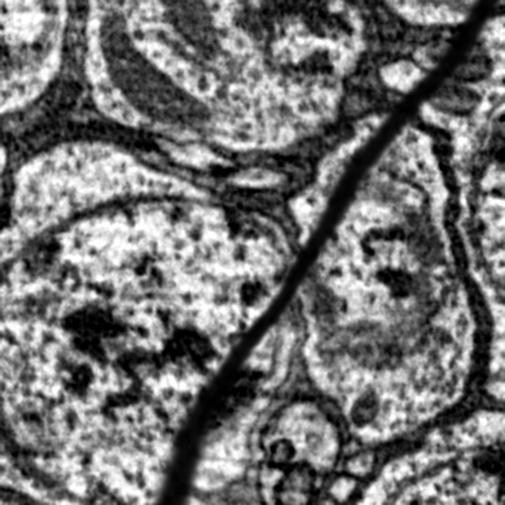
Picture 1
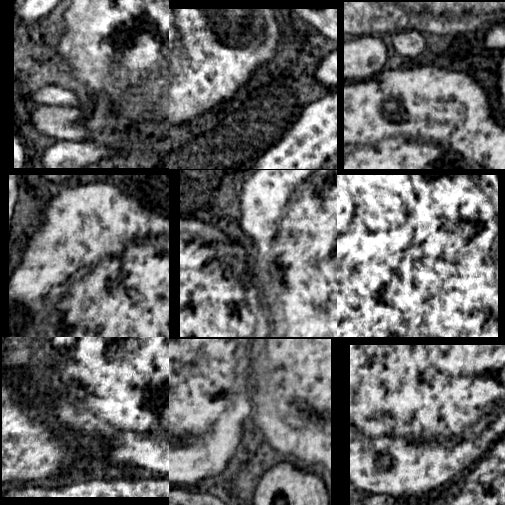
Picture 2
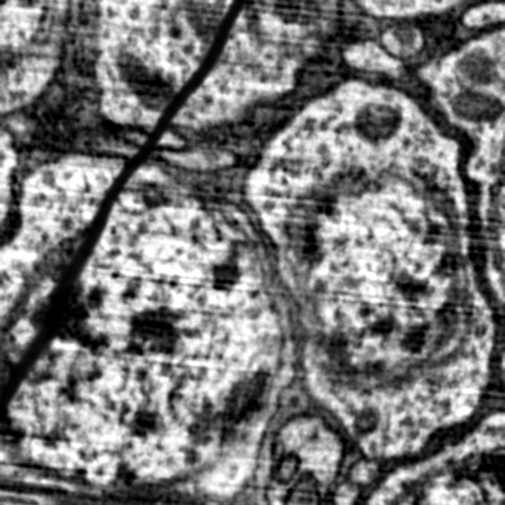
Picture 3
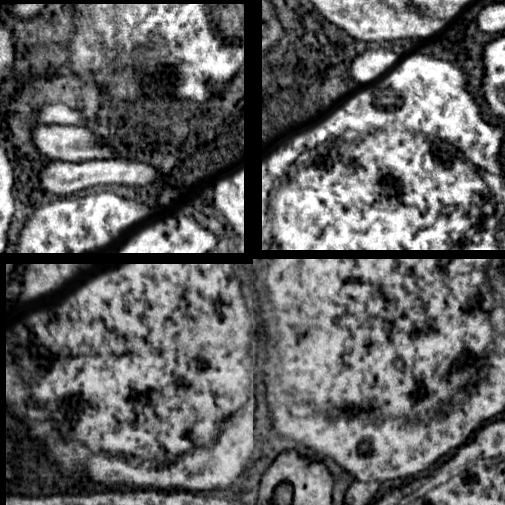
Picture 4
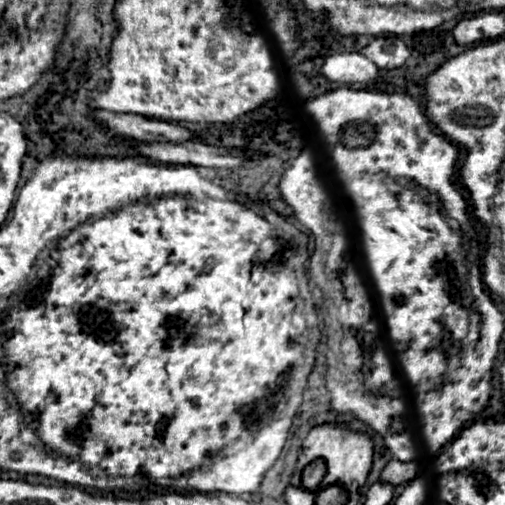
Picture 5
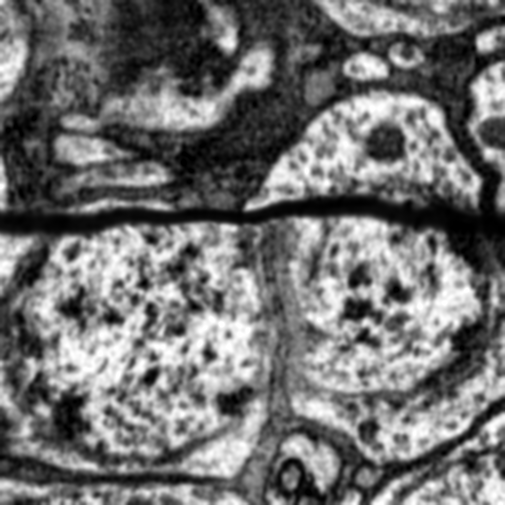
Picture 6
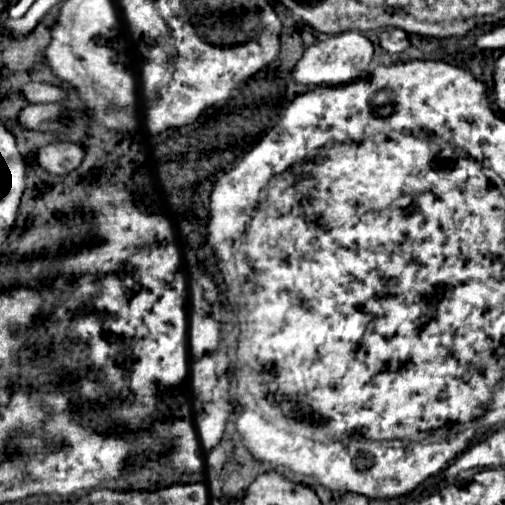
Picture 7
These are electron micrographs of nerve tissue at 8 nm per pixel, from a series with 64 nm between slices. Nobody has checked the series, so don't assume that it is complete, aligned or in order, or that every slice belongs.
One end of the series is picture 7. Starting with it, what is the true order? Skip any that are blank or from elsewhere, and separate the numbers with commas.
7, 2, 4, 6, 5, 3, 1

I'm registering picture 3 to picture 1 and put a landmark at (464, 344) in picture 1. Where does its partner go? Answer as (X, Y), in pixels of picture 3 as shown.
(471, 347)

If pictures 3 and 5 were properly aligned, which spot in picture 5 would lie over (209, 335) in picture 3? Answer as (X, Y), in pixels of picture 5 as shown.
(241, 331)

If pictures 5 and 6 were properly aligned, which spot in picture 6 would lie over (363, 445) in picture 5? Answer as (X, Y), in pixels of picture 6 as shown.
(338, 442)

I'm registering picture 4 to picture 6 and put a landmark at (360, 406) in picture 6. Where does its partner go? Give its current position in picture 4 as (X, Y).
(354, 416)

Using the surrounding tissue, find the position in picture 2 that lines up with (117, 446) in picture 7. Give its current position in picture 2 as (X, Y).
(104, 440)

